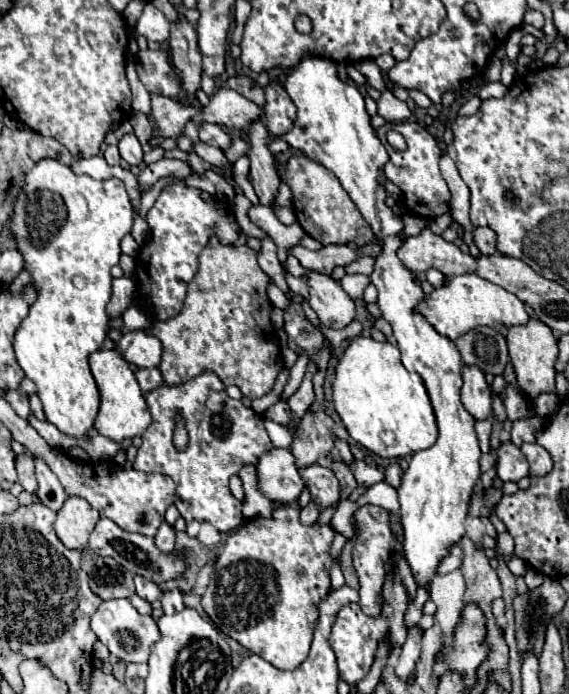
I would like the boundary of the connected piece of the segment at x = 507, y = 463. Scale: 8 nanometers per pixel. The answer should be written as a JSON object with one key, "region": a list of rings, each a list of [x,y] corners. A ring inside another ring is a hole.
{"region":[[[503,443],[497,449],[497,475],[501,481],[519,481],[529,475],[527,459],[513,443]]]}

